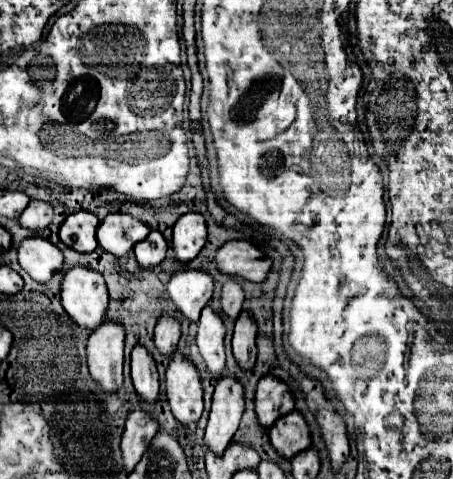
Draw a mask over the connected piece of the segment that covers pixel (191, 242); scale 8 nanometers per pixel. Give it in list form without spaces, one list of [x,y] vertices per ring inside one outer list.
[[[184,214],[176,224],[174,224],[174,238],[172,238],[172,250],[174,258],[180,264],[192,262],[202,246],[206,242],[206,222],[200,214]]]

